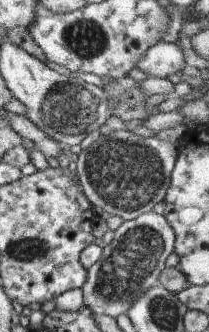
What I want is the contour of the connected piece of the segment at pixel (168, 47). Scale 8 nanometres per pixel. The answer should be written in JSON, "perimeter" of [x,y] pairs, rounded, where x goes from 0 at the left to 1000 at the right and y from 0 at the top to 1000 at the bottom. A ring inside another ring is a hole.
{"perimeter":[[[852,123],[837,130],[766,127],[718,142],[651,202],[699,226],[746,235],[794,235],[856,223],[890,199],[880,157]]]}

